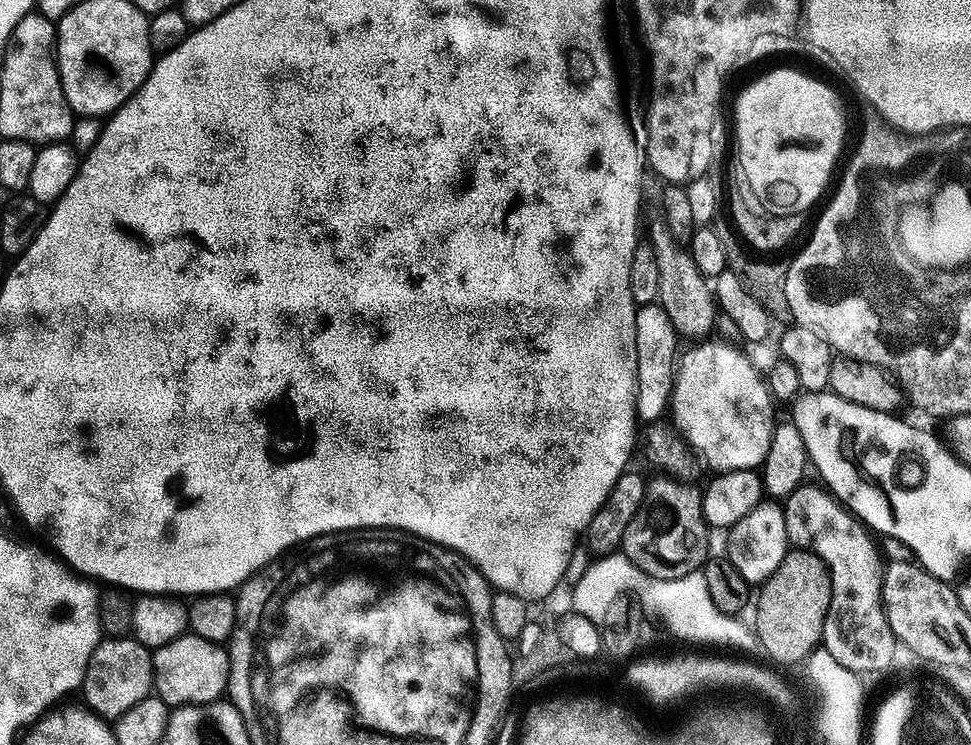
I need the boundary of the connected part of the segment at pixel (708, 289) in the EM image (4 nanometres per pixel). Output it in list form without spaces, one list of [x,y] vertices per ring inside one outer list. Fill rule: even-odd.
[[[659,226],[652,232],[650,243],[658,258],[658,303],[669,315],[677,337],[689,336],[692,342],[700,342],[712,332],[718,320],[718,305],[711,283],[694,266],[692,253],[676,243],[667,227]]]

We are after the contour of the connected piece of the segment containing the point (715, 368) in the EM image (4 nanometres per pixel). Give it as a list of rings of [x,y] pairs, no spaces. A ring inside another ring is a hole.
[[[712,342],[697,343],[684,357],[683,355],[679,357],[670,403],[671,423],[683,436],[689,449],[695,455],[697,452],[710,467],[716,468],[712,470],[717,473],[746,470],[747,468],[759,469],[770,450],[774,427],[773,401],[768,399],[769,401],[764,400],[761,404],[755,404],[759,396],[769,395],[765,377],[761,373],[760,376],[756,373],[755,366],[734,345],[708,343]]]

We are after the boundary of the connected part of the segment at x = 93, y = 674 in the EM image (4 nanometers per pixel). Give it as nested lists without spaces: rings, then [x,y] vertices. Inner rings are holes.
[[[104,638],[94,650],[84,675],[83,703],[97,716],[112,722],[153,691],[152,652],[135,638]]]

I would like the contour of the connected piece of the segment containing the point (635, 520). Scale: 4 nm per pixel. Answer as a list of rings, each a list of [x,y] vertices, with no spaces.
[[[657,475],[657,480],[649,479],[644,490],[644,501],[640,503],[640,509],[632,515],[630,526],[626,526],[624,537],[620,543],[622,553],[638,568],[656,579],[678,579],[691,572],[703,569],[709,559],[708,535],[710,529],[704,520],[699,487],[695,488],[692,482],[681,482],[667,475]]]

